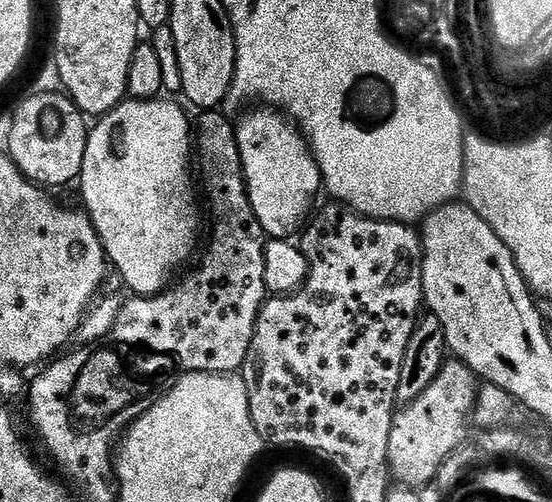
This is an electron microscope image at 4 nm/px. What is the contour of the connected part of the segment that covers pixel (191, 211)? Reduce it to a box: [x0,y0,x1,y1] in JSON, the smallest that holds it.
[80,99,198,297]

